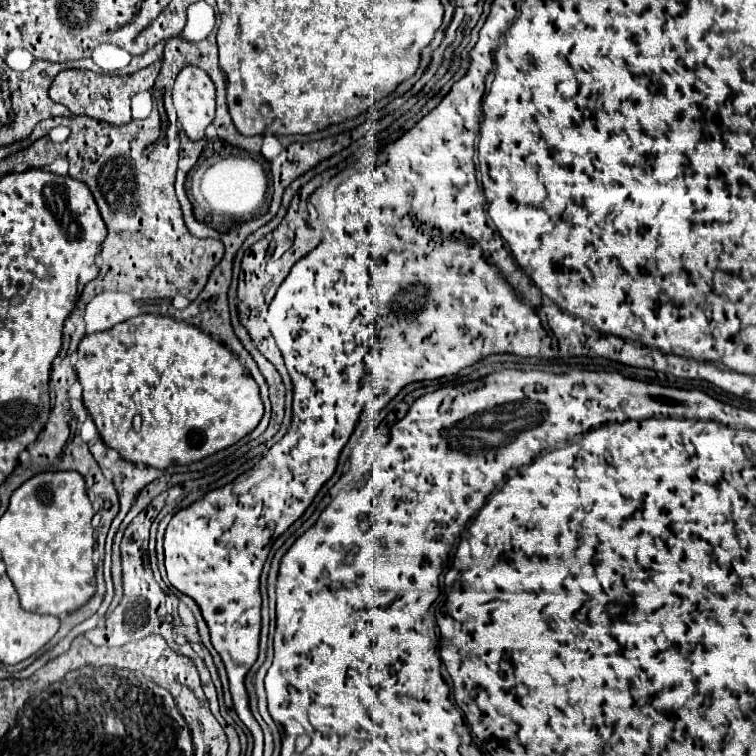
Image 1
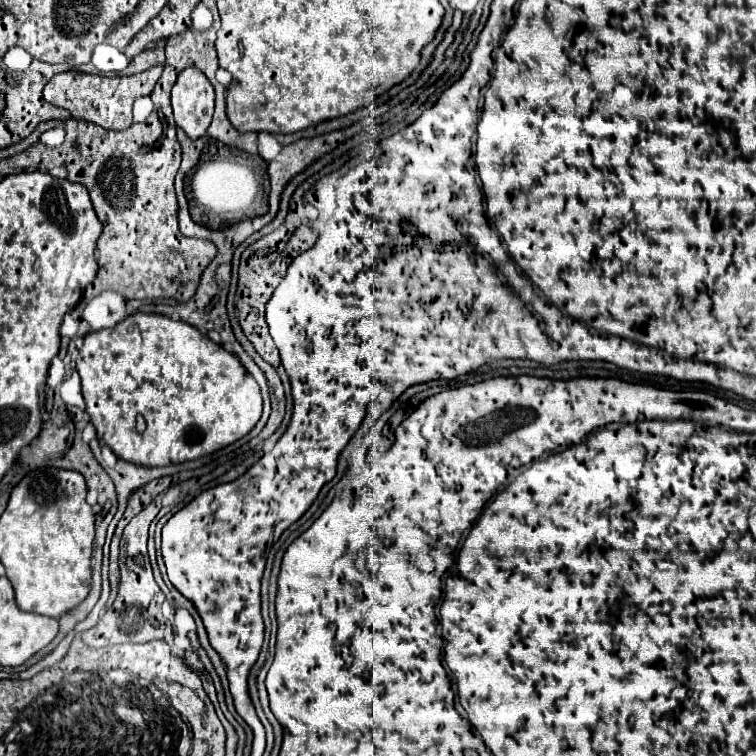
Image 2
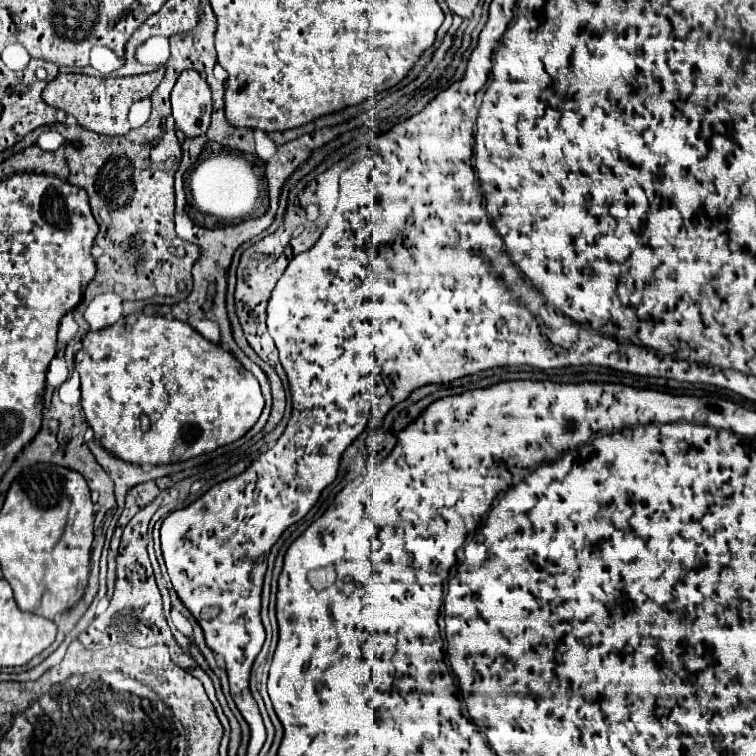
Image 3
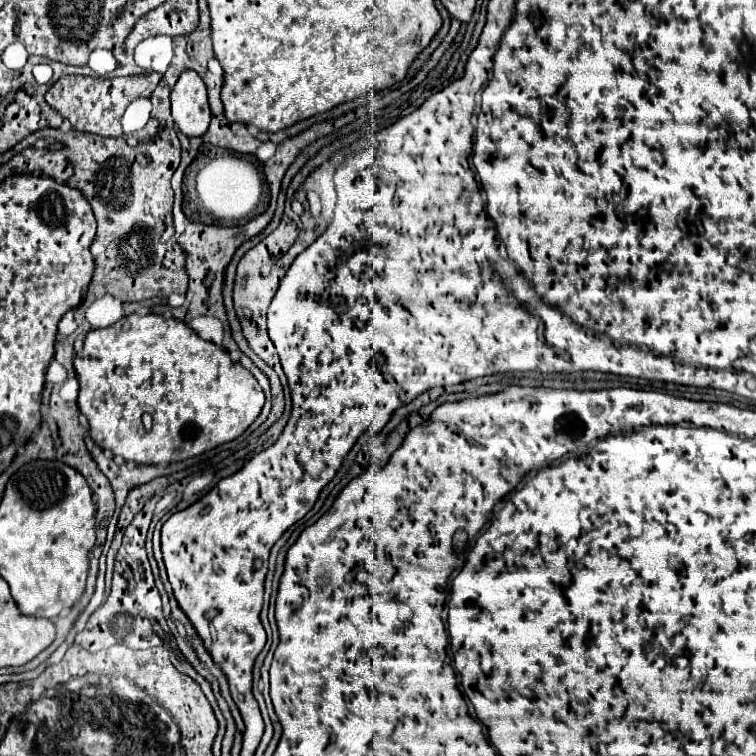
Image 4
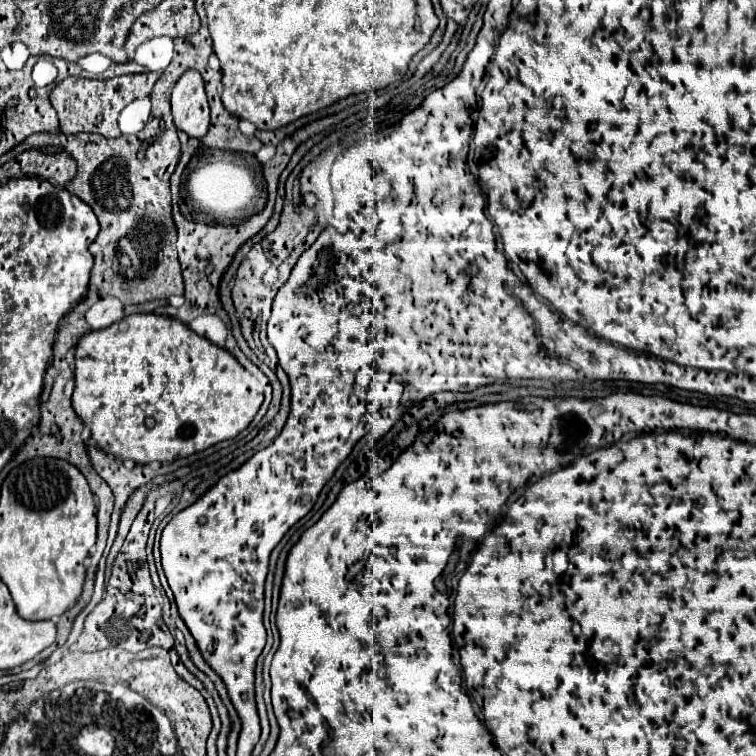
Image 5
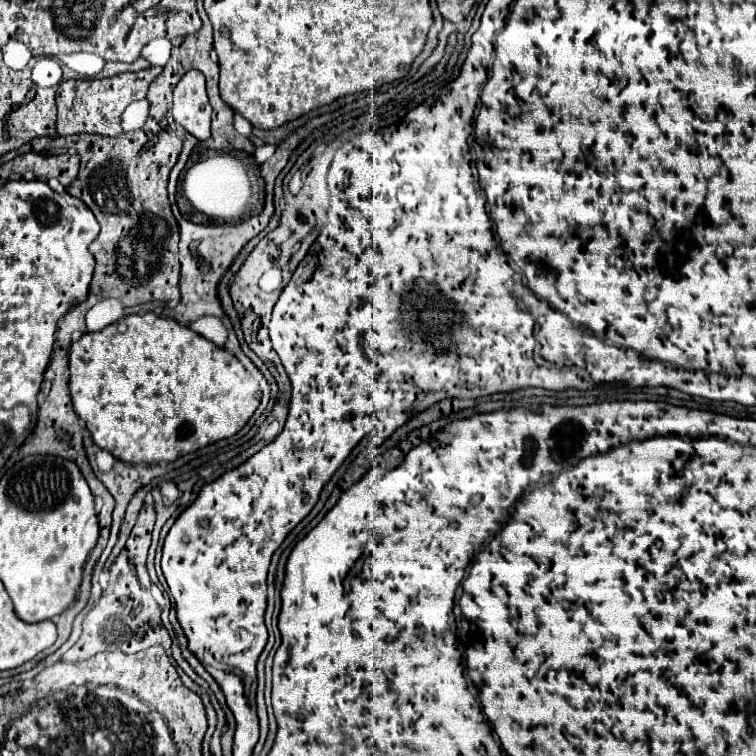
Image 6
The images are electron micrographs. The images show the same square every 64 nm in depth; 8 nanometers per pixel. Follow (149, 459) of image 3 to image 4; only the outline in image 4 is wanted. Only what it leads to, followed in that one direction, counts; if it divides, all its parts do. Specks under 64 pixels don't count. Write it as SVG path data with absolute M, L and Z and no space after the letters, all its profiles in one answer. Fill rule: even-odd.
M130 314L130 316L124 316L122 320L118 320L116 324L108 326L108 328L102 328L102 330L92 330L86 334L86 340L84 340L84 350L78 352L74 356L74 368L78 372L78 382L80 382L80 394L78 394L78 408L80 412L86 416L88 420L88 426L90 426L90 434L92 434L92 440L104 448L106 452L114 454L114 456L120 456L124 458L126 462L136 462L136 464L170 464L170 462L178 462L178 460L186 460L186 458L192 458L192 456L198 456L202 452L208 452L224 442L230 442L230 440L236 440L258 416L260 416L260 410L264 406L264 392L260 388L260 384L256 382L256 378L238 362L232 362L230 354L222 348L222 346L216 346L214 342L208 342L208 340L202 340L192 328L188 328L184 322L180 320L166 320L162 316L156 316L156 314L148 314L148 316L140 316L140 314ZM148 412L152 414L152 420L154 420L154 426L150 432L144 430L142 426L142 420L140 416Z

